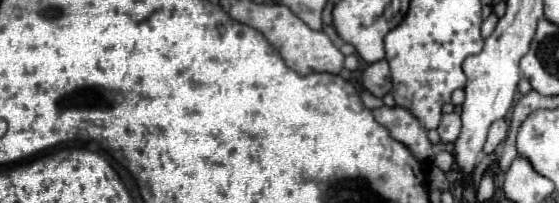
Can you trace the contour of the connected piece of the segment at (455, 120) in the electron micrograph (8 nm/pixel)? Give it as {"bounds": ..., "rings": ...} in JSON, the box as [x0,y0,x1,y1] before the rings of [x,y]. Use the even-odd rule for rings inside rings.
{"bounds":[438,112,462,142],"rings":[[[456,112],[452,114],[444,114],[440,126],[438,126],[438,134],[442,138],[442,142],[454,142],[460,134],[460,128],[462,128],[462,122],[460,122],[460,116]]]}

